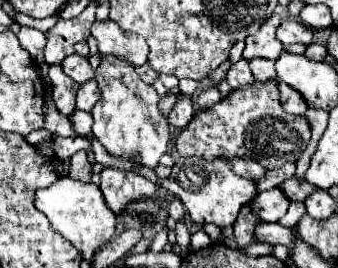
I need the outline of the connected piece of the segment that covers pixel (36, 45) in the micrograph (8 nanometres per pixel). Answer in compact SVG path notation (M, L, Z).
M21 28L17 38L37 64L43 62L43 48L45 48L45 34L43 32L39 32L35 28Z

